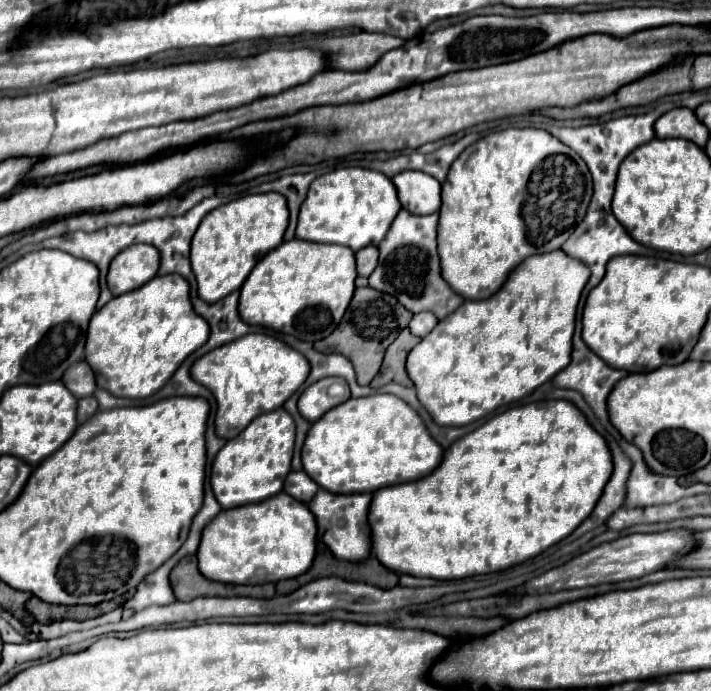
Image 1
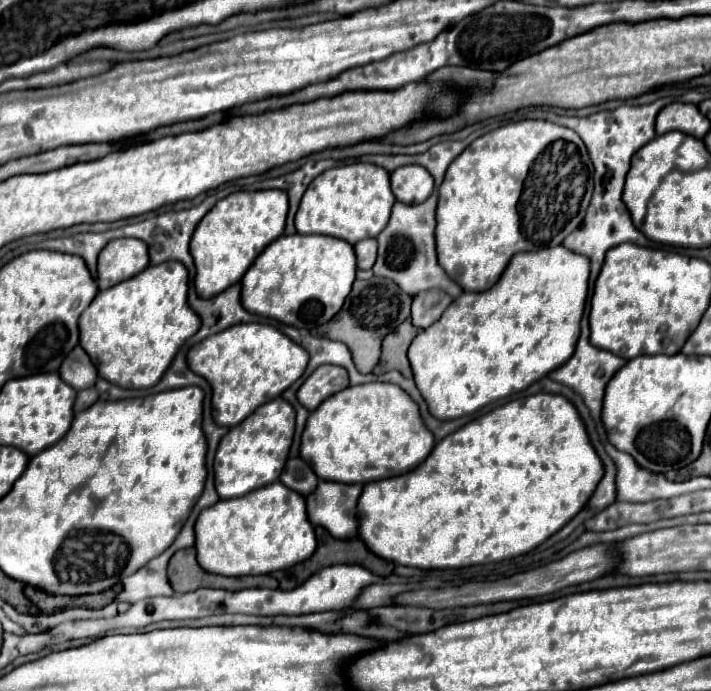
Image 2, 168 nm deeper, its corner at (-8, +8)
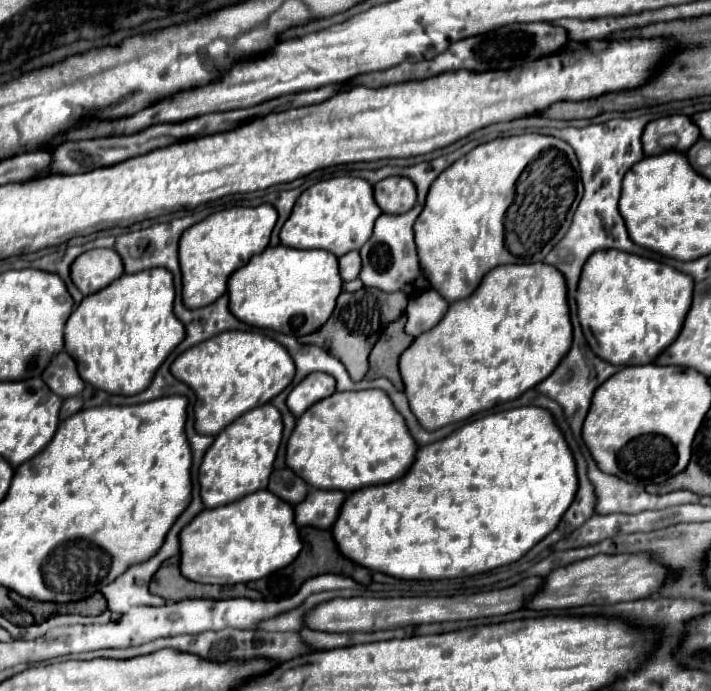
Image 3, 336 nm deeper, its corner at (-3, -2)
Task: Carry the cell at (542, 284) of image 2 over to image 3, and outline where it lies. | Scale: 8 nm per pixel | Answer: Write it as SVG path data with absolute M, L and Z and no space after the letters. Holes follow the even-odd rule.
M544 262L498 266L486 272L478 290L474 290L470 298L452 302L438 326L420 334L400 354L398 366L404 380L404 394L420 426L426 430L438 430L446 424L466 420L480 410L488 410L496 402L514 400L534 388L542 378L548 378L554 372L566 350L570 350L570 342L572 324L562 274Z

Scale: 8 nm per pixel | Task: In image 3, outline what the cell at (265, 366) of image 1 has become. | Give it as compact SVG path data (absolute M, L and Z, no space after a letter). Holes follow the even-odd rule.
M226 330L188 348L172 362L170 372L196 394L196 432L216 436L246 410L262 406L278 396L292 382L296 366L288 350L276 340L258 332Z

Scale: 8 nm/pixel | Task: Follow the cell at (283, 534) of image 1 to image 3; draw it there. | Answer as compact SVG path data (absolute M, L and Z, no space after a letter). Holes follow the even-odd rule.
M270 490L246 494L230 506L202 510L180 534L180 572L200 584L238 584L260 580L286 568L302 550L294 510Z

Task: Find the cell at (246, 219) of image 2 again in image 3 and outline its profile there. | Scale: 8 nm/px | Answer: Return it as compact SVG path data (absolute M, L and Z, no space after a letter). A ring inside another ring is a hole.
M262 204L256 208L234 206L214 212L198 224L186 228L178 246L184 306L202 308L218 300L226 292L226 282L230 274L244 266L252 254L260 254L268 246L276 218L278 214L270 204Z

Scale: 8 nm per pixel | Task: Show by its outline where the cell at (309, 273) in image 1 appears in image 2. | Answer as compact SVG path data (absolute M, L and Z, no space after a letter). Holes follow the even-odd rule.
M293 234L271 242L241 280L241 302L251 314L275 318L295 328L323 326L343 306L357 272L357 258L351 244L323 234Z

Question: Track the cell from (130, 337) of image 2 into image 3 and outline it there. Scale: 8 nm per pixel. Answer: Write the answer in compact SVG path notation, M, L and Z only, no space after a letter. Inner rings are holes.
M162 268L142 270L138 274L122 274L104 290L86 296L70 314L64 328L64 350L74 358L84 382L112 394L140 394L146 390L168 354L184 340L184 324L172 312L174 282L172 274Z

